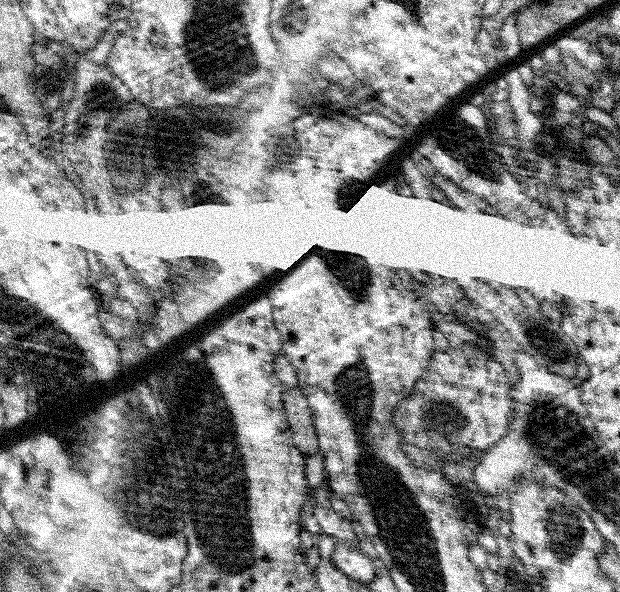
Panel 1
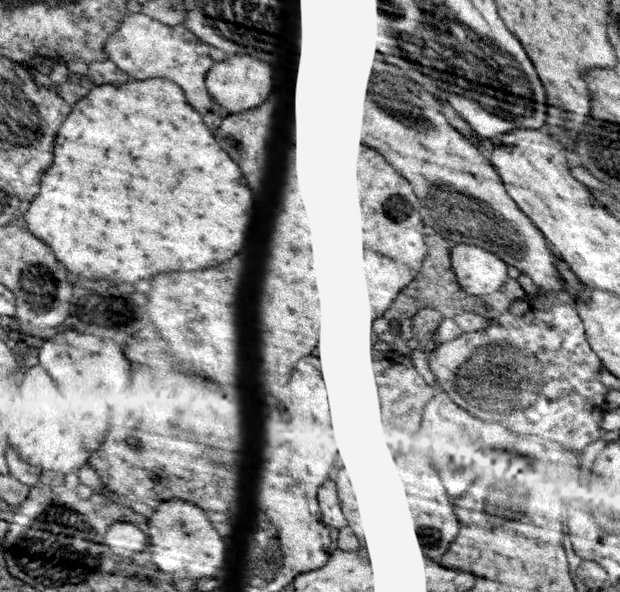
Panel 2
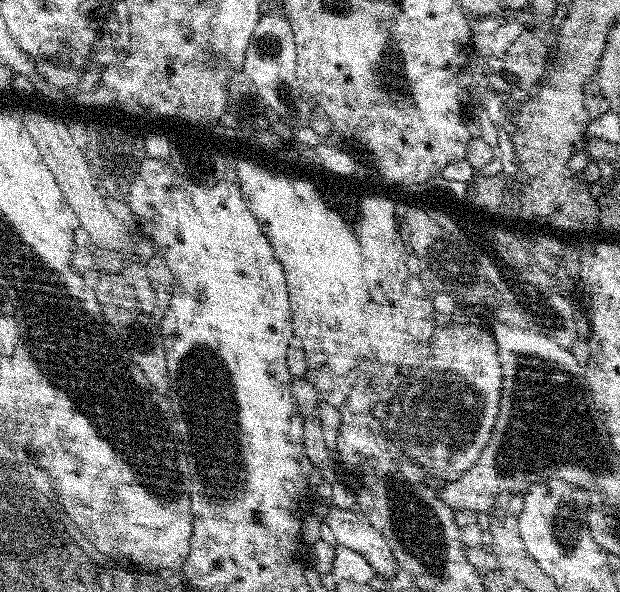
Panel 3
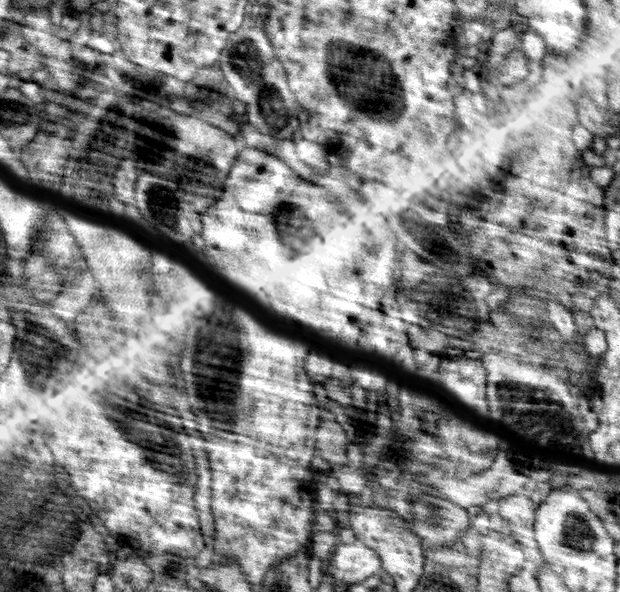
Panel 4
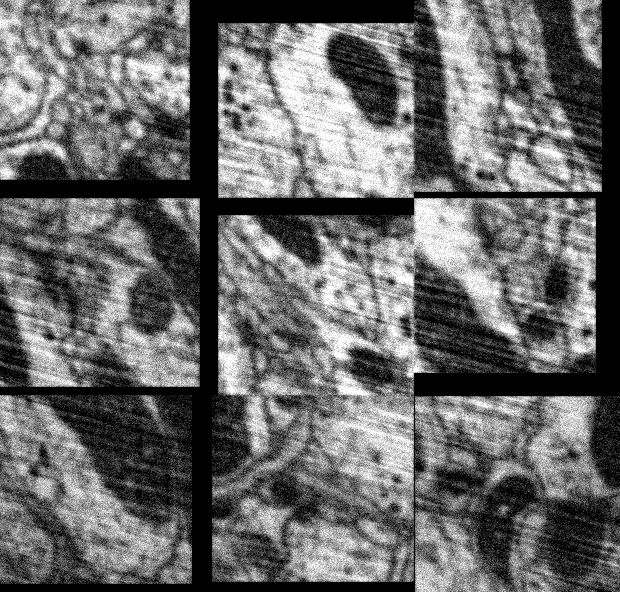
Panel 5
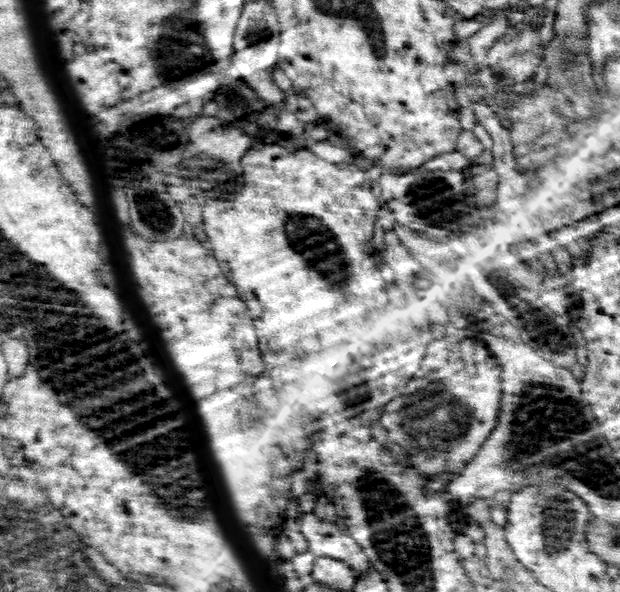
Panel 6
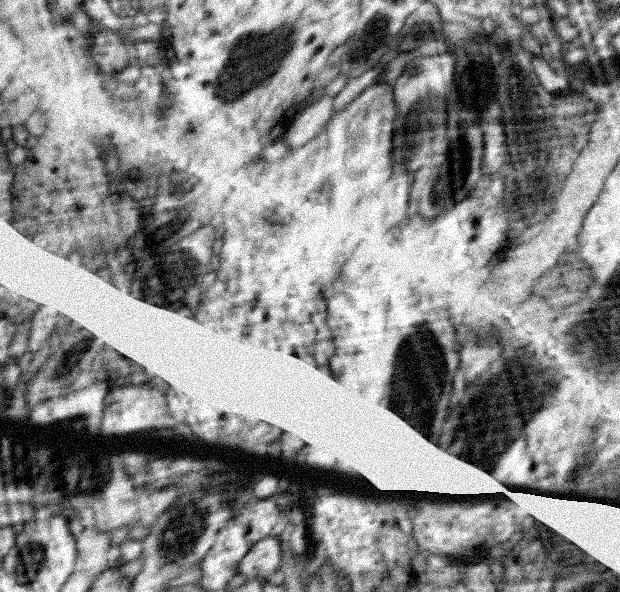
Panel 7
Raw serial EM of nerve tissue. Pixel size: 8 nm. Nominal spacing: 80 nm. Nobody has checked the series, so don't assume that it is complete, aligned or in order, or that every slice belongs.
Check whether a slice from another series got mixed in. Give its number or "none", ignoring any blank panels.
2

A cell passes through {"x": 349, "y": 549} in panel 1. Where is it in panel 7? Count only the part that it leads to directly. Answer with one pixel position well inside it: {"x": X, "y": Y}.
{"x": 261, "y": 560}

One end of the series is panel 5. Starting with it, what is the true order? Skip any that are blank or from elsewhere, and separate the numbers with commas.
5, 1, 6, 3, 7, 4

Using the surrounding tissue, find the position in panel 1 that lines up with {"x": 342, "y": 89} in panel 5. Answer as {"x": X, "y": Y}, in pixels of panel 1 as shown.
{"x": 316, "y": 266}

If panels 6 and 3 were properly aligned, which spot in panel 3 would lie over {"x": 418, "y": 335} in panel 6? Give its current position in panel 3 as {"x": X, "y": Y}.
{"x": 429, "y": 326}

